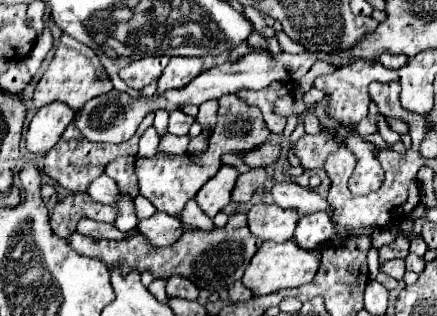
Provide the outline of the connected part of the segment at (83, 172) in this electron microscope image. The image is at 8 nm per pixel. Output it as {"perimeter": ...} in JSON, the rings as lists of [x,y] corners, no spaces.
{"perimeter":[[[150,112],[138,132],[132,136],[132,140],[124,142],[124,144],[96,144],[96,142],[90,142],[90,140],[84,140],[84,136],[80,136],[80,132],[76,132],[76,126],[68,126],[64,130],[64,134],[60,136],[60,142],[56,142],[56,146],[52,148],[52,152],[48,152],[44,156],[44,170],[64,188],[72,190],[72,192],[86,192],[88,186],[92,184],[92,180],[96,180],[100,174],[102,174],[102,168],[112,162],[114,158],[118,156],[134,156],[138,154],[138,140],[140,136],[144,134],[144,130],[148,130],[154,122],[154,114]]]}

